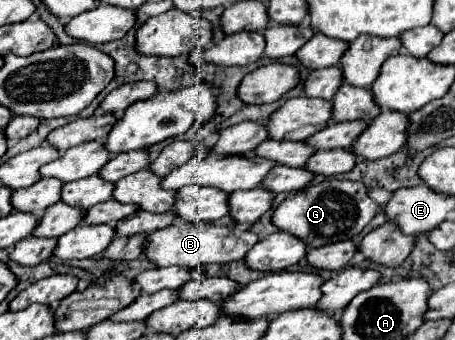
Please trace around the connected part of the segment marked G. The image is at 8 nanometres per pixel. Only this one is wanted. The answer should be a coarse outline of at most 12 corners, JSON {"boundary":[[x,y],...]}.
{"boundary":[[323,180],[283,200],[279,230],[317,248],[377,214],[363,182]]}

